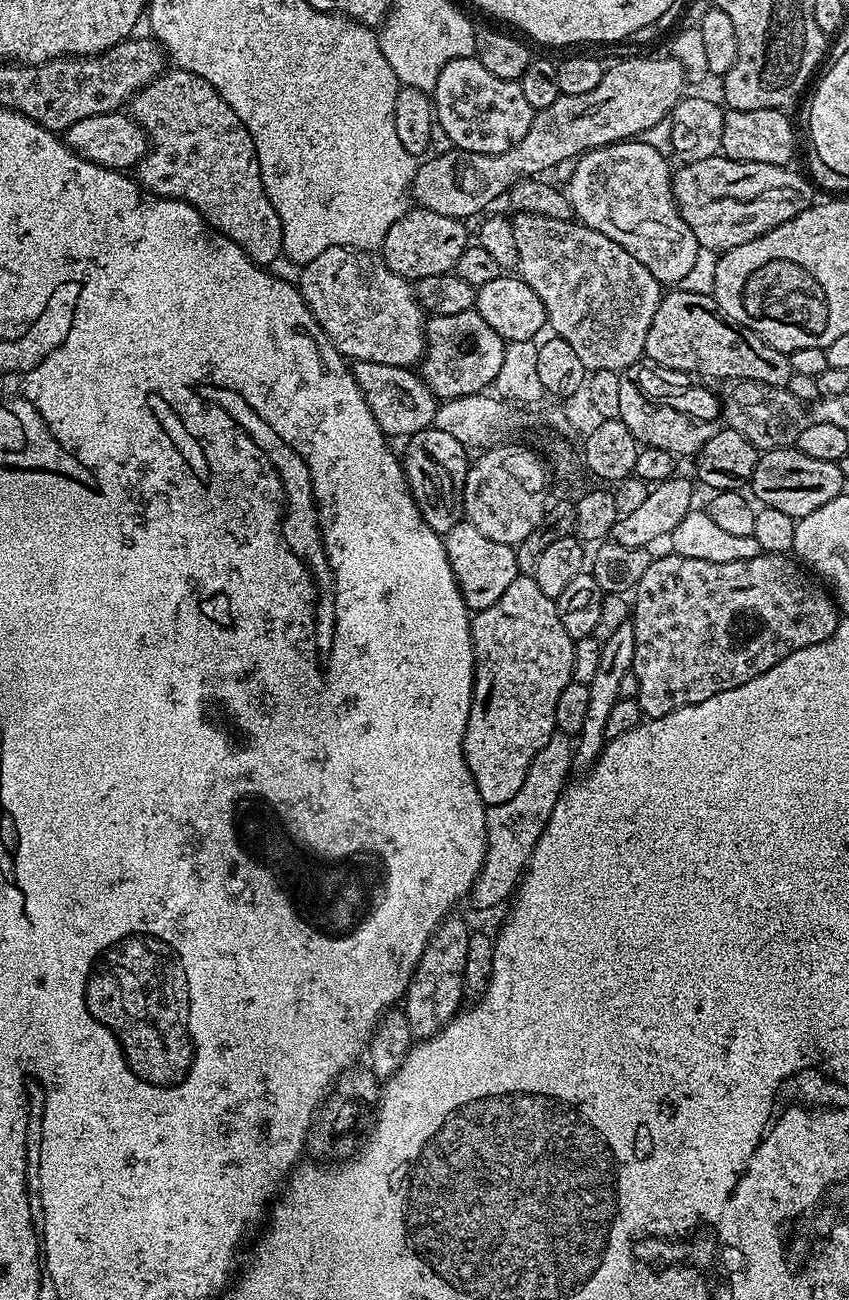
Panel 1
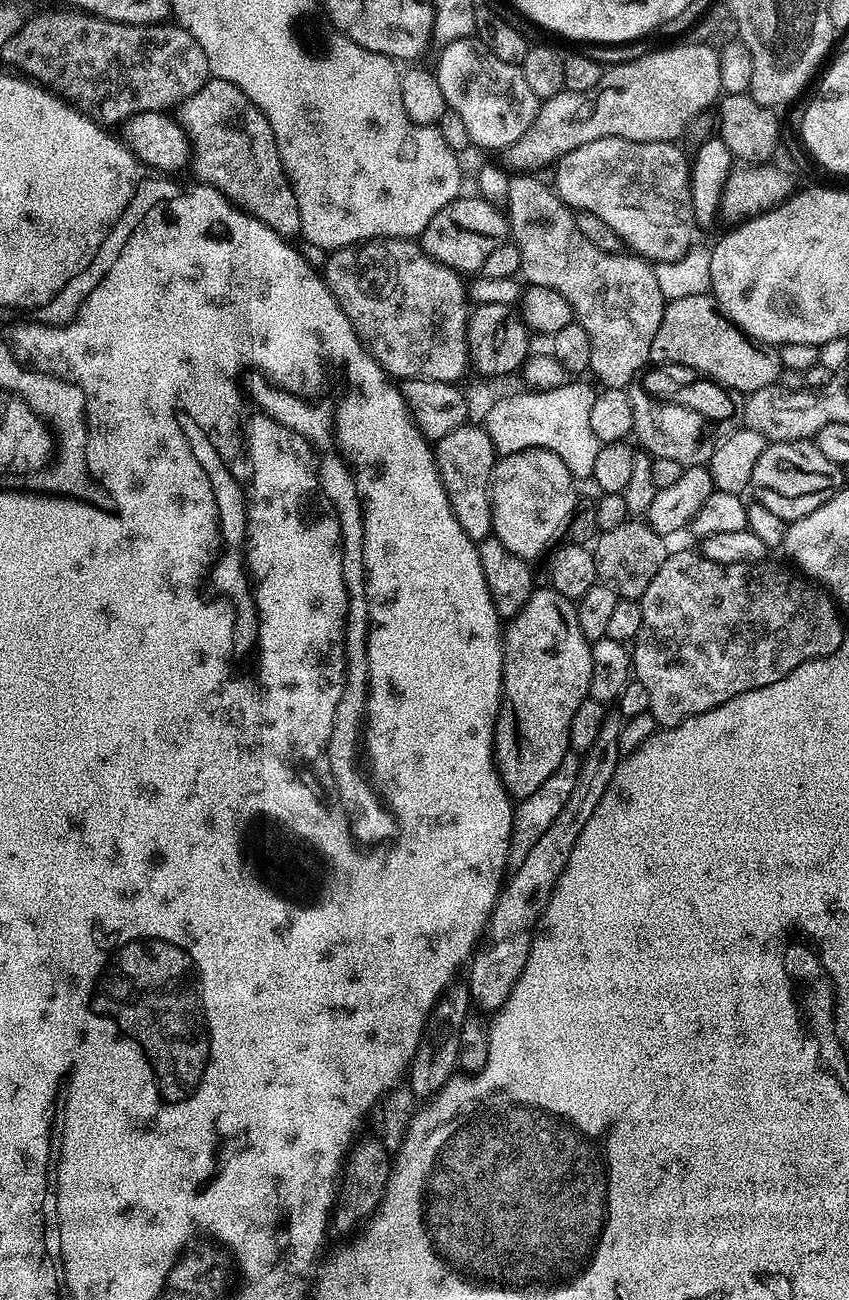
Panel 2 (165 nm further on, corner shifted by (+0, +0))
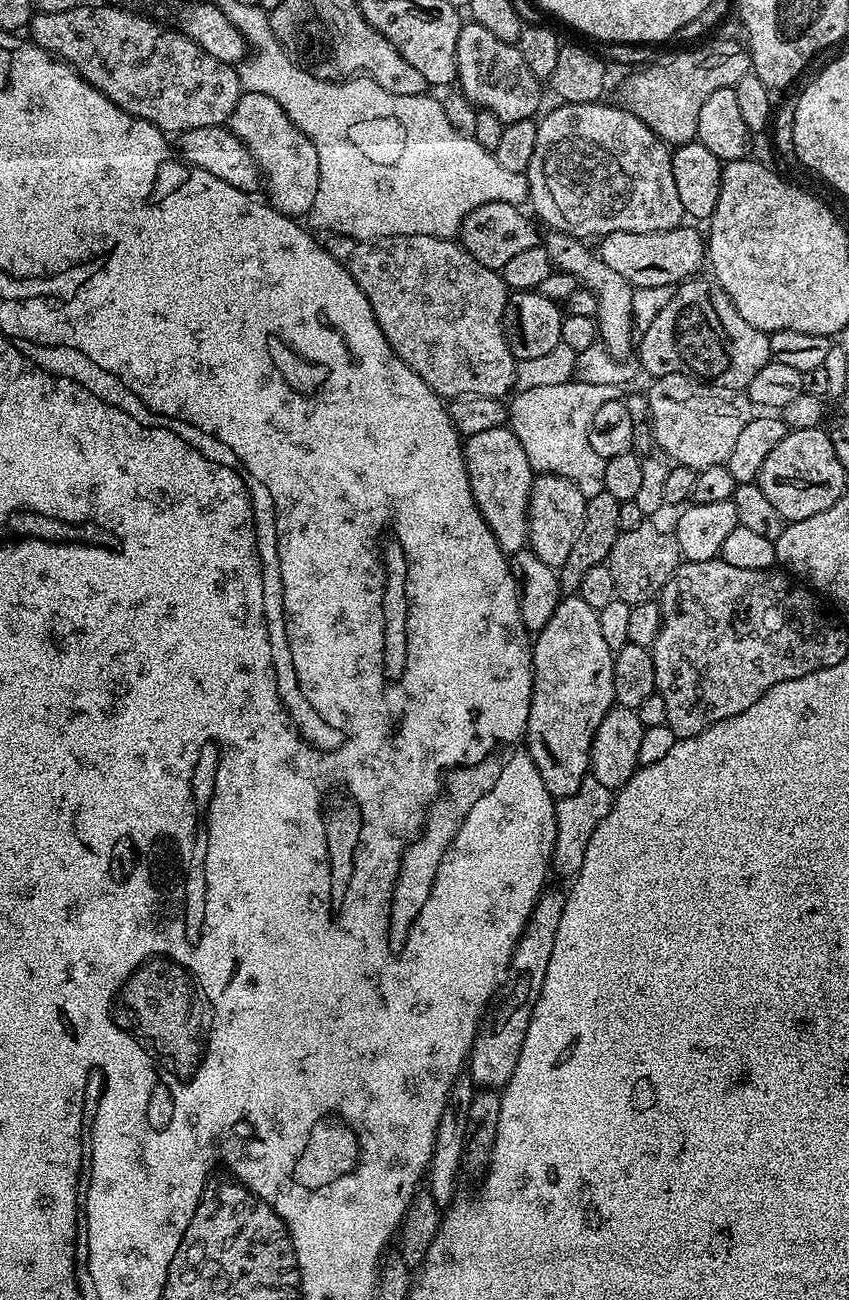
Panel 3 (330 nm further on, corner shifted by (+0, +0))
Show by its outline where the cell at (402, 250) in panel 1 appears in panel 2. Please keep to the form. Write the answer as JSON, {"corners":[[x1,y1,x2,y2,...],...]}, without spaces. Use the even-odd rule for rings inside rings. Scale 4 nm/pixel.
{"corners":[[461,195,452,200,434,218,430,218,430,226,418,237,421,250,430,254,442,266,450,266,461,274,476,274,483,269,486,257,497,246,502,246,509,239,507,215,497,205,479,195]]}

